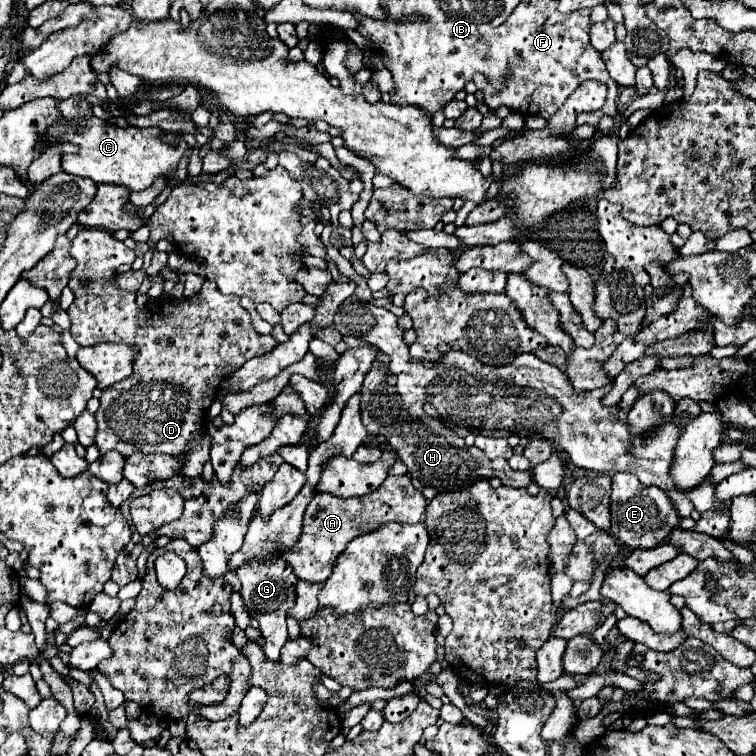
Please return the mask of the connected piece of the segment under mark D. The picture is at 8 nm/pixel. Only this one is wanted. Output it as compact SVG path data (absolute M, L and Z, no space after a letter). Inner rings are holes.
M79 231L79 235L73 239L69 253L77 259L77 267L69 279L69 289L75 293L75 301L67 309L71 317L73 339L83 347L103 341L123 341L137 346L140 351L131 375L111 385L101 395L101 407L95 413L95 445L99 447L101 455L107 451L117 451L125 457L133 453L165 453L171 457L181 457L185 453L185 447L203 435L203 415L217 399L219 385L245 361L271 351L277 345L277 341L271 335L257 335L251 325L249 313L239 303L239 297L221 295L217 285L209 279L205 281L201 293L193 295L191 299L165 297L149 301L145 307L137 307L135 293L123 291L115 283L115 273L119 265L132 264L136 259L135 251L125 247L123 241L117 241L109 231ZM83 279L89 279L91 283L87 287L81 287Z

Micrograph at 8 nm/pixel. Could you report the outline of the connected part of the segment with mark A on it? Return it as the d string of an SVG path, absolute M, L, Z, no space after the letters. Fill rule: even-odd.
M389 475L379 487L379 491L367 497L353 497L341 499L329 493L317 493L309 503L303 519L303 535L299 537L299 547L291 551L291 555L283 555L285 563L289 563L295 575L309 583L323 583L337 561L337 557L345 551L349 541L369 531L383 527L385 523L419 523L425 513L425 497L419 489L413 487L407 475L395 477Z

